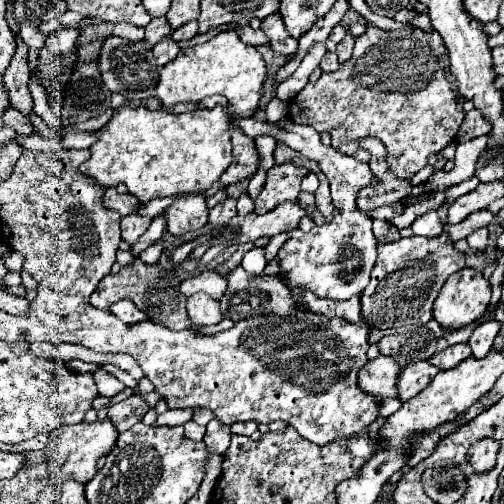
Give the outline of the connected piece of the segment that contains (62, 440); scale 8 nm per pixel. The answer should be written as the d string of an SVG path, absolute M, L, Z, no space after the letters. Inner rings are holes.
M104 420L104 422L94 422L94 424L86 424L86 422L80 422L80 424L72 424L72 426L64 426L64 428L58 428L56 432L50 432L48 436L48 444L42 448L44 452L44 462L48 464L48 480L58 488L62 490L64 482L68 480L76 480L80 484L88 484L94 474L98 472L98 458L100 456L106 456L114 444L116 444L116 428L112 426L110 420Z

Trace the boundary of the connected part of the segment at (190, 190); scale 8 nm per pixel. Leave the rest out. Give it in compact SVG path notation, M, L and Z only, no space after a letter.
M122 106L96 134L98 142L90 148L92 156L80 166L80 172L106 188L126 184L130 194L142 204L152 198L200 194L218 182L224 170L234 162L230 118L222 106L186 114Z

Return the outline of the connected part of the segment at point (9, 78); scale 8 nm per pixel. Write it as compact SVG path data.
M16 36L16 52L12 56L12 64L4 72L6 90L10 94L10 104L16 106L24 116L32 112L32 96L28 90L30 80L30 68L28 68L28 48Z

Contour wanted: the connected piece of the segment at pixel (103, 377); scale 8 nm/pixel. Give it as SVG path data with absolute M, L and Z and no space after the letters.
M96 370L92 376L94 376L96 386L98 386L98 390L100 390L102 396L112 398L112 396L120 394L120 392L126 388L118 378L114 378L112 374L108 374L108 372L104 372L104 370Z

